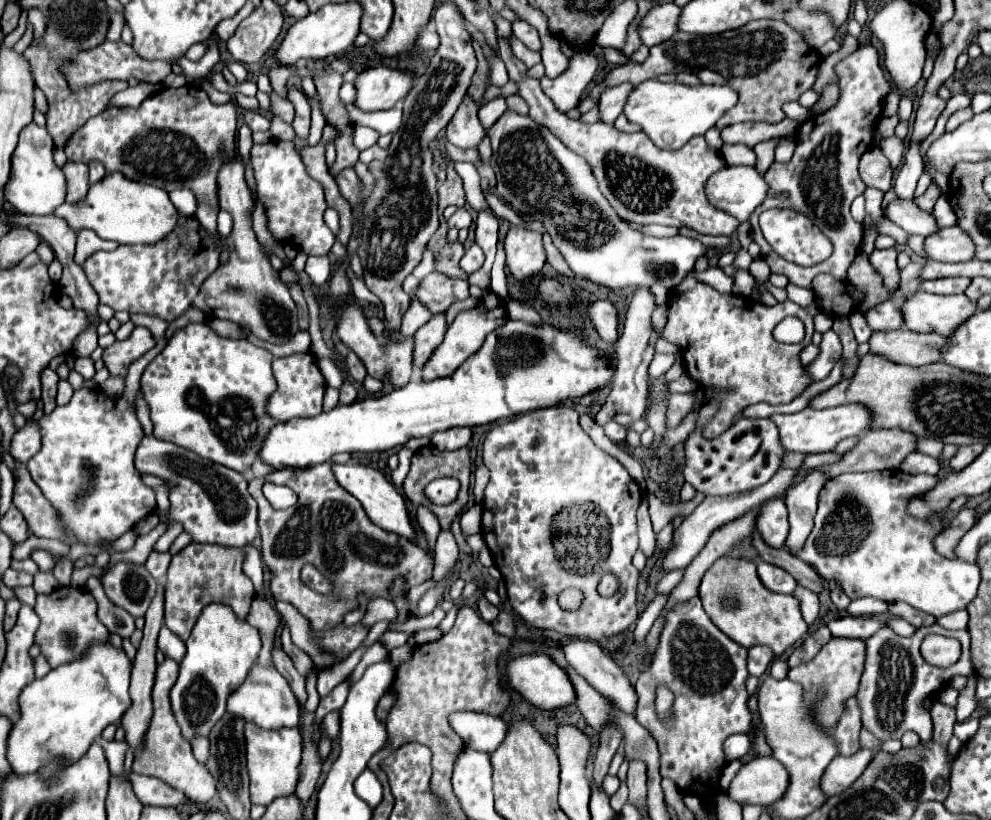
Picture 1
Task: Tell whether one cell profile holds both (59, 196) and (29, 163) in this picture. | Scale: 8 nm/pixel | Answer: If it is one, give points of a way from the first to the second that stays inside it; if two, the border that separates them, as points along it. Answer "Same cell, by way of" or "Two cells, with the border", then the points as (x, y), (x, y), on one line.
Same cell, by way of (40, 182)

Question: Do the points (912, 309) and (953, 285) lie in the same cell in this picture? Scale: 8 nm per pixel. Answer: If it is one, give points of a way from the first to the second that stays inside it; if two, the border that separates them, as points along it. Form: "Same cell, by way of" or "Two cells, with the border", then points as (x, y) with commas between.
Two cells, with the border (922, 291), (928, 292), (929, 294), (938, 295), (955, 295), (965, 293)

